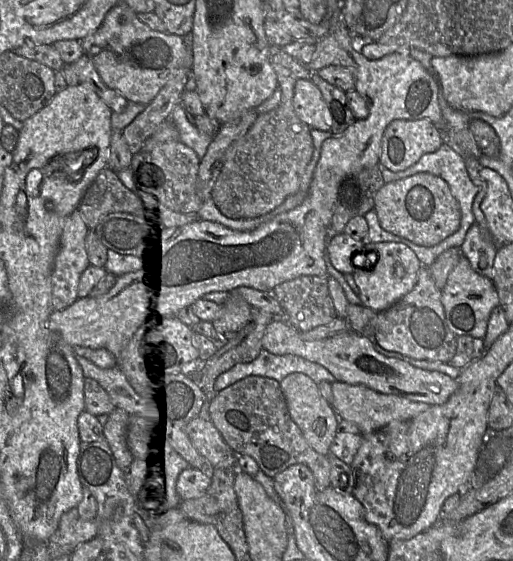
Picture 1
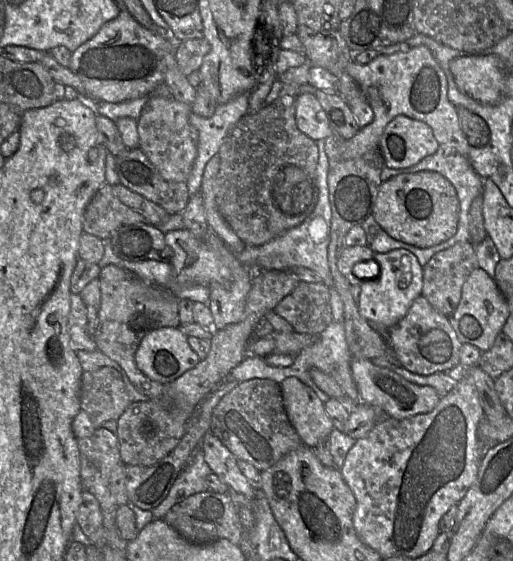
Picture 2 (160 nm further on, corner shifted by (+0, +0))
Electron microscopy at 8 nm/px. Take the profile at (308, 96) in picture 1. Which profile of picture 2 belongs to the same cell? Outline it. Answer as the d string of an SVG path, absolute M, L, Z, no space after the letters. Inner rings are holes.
M301 94L297 100L296 123L301 132L314 141L326 139L333 131L329 119L319 120L318 114L325 112L315 94Z

